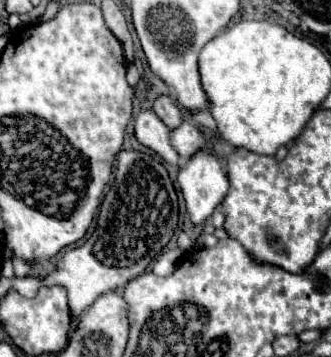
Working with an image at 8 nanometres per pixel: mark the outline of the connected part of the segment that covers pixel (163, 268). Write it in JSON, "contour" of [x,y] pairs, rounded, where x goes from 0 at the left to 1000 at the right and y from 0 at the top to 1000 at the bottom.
{"contour":[[[541,697],[498,703],[498,709],[468,731],[462,765],[480,770],[480,776],[505,776],[505,770],[517,770],[517,765],[535,754],[541,731],[547,731],[547,703],[541,703]]]}

